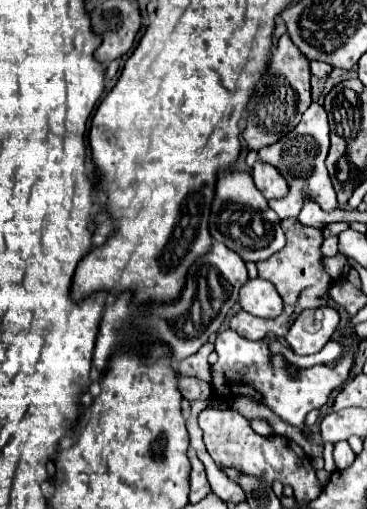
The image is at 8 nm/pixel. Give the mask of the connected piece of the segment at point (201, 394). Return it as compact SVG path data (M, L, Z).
M181 377L181 383L179 383L181 391L183 391L183 397L191 403L191 401L205 401L213 395L209 383L197 379L197 377Z

